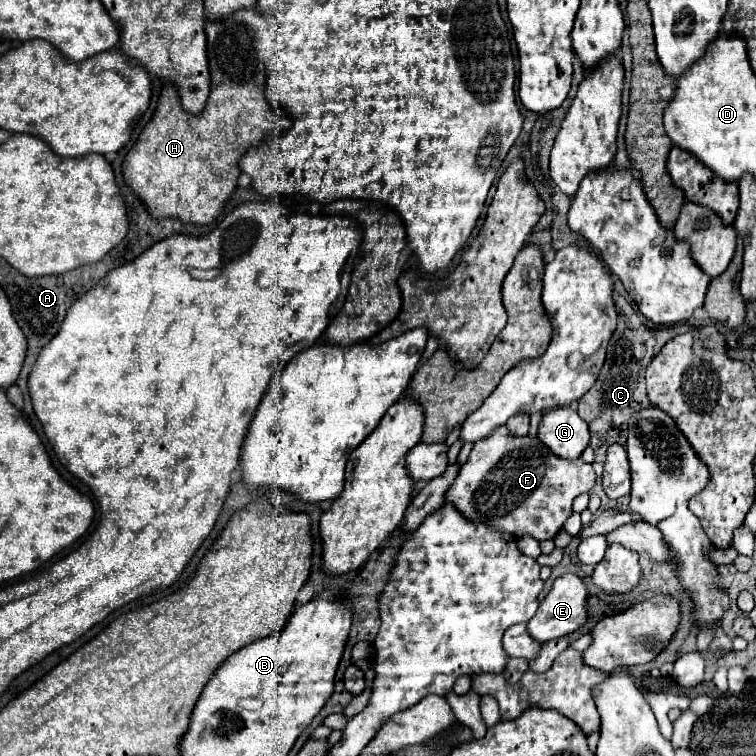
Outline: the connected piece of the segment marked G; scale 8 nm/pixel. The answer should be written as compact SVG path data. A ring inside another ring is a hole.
M574 408L548 410L538 428L538 438L552 450L554 456L564 460L576 460L584 452L590 440L588 424L578 416Z

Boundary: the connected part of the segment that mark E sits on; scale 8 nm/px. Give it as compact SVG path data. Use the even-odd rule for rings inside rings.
M564 574L564 576L556 578L552 584L552 590L540 602L538 612L534 614L532 620L528 620L528 624L526 624L528 634L540 644L548 642L552 638L562 638L566 634L572 634L586 622L586 596L588 596L586 586L582 584L578 574Z

